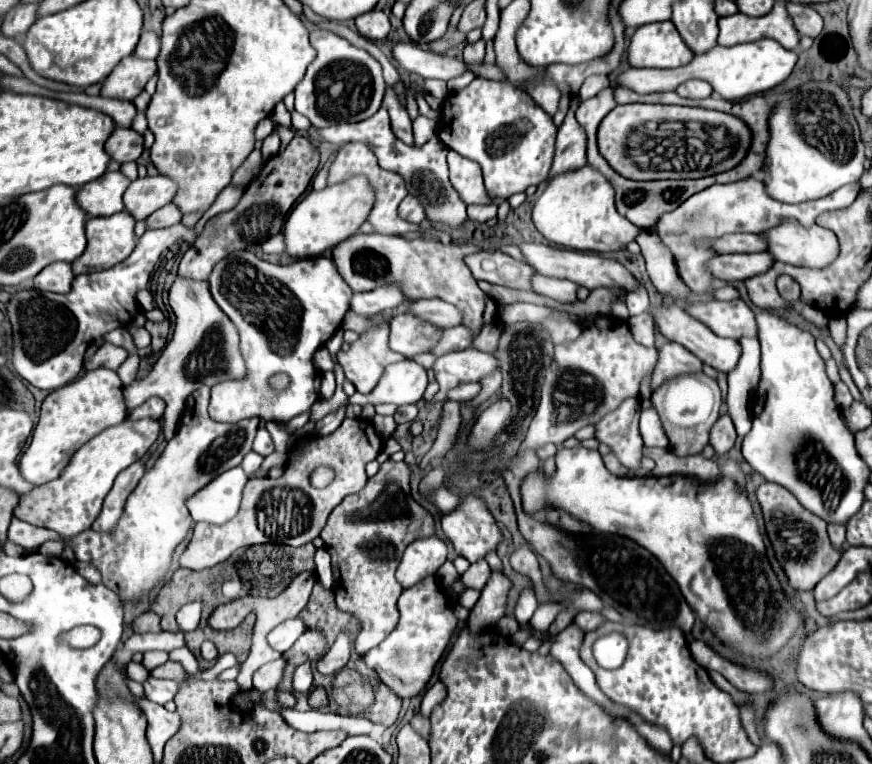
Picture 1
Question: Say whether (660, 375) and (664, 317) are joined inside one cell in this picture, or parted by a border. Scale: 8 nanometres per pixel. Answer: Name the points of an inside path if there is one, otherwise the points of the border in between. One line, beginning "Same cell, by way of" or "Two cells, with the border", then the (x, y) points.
Two cells, with the border (665, 340), (681, 344), (681, 346), (687, 348), (689, 352), (692, 352), (704, 363)

